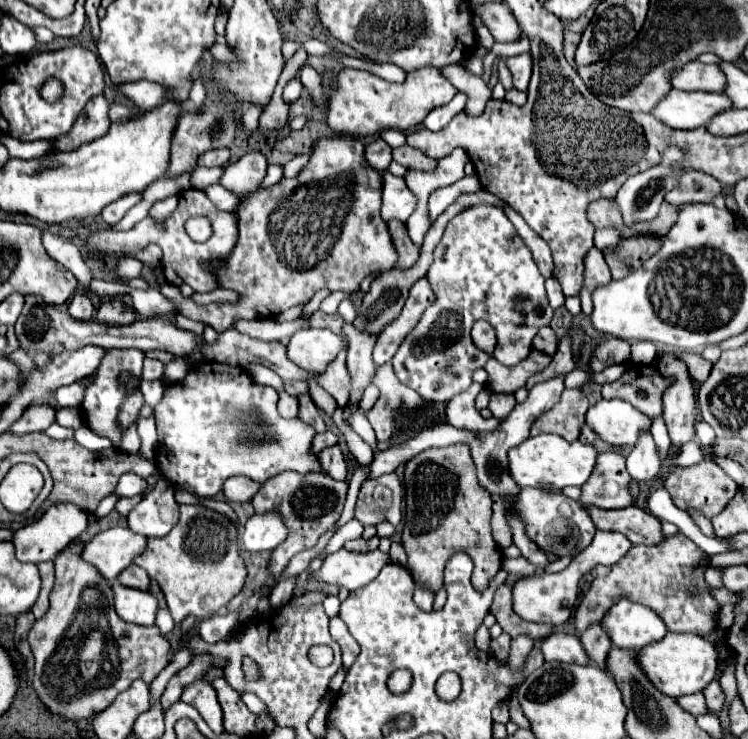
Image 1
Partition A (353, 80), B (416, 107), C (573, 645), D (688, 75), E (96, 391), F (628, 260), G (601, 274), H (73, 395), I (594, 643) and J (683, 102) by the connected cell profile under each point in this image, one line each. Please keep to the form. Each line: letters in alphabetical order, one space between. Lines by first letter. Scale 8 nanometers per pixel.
A B
C
D
E
F
G
H
I
J

